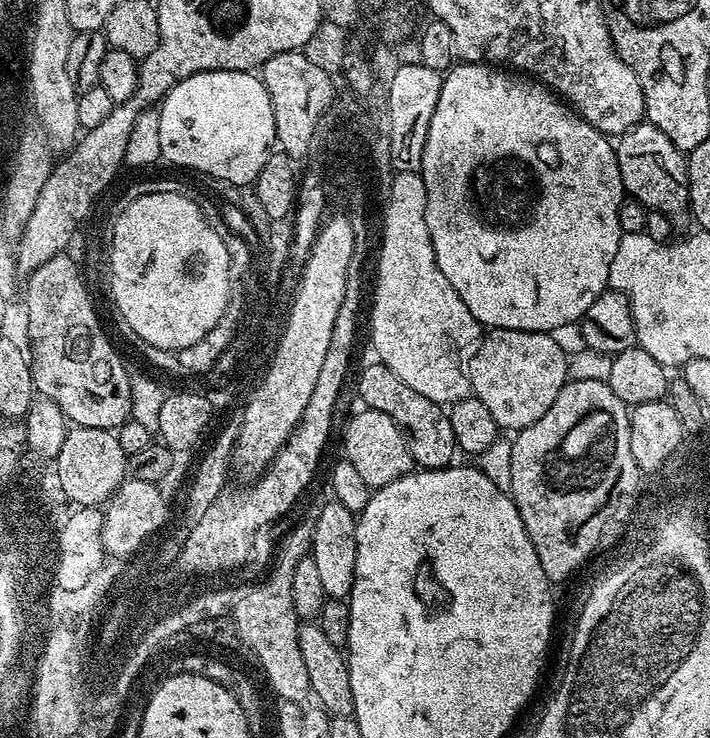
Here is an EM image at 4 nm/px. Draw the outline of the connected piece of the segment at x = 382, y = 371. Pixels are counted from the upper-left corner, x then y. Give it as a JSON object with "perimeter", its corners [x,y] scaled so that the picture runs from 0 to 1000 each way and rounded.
{"perimeter":[[[534,491],[518,493],[507,504],[507,516],[503,518],[501,526],[513,541],[513,553],[525,553],[546,561],[569,585],[582,630],[593,636],[628,634],[641,625],[637,622],[645,618],[645,608],[639,593],[639,577],[634,577],[630,557],[621,549],[606,545],[606,539],[596,534],[577,528],[577,523],[572,523],[572,518],[566,518],[566,512],[555,507],[555,501]]]}

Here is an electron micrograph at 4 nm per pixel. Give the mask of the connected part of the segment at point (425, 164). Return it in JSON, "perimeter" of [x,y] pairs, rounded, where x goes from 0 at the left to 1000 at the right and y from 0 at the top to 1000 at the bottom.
{"perimeter":[[[642,84],[630,98],[624,99],[624,106],[623,122],[617,127],[617,144],[611,144],[611,160],[606,160],[606,176],[600,182],[600,203],[594,209],[594,220],[589,229],[592,240],[600,247],[600,306],[606,312],[606,328],[611,333],[611,350],[617,355],[617,366],[623,366],[623,371],[628,371],[628,382],[634,382],[634,388],[639,388],[639,393],[645,393],[645,404],[651,404],[651,409],[656,409],[656,420],[662,420],[662,425],[668,425],[668,431],[683,446],[711,444],[713,447],[741,447],[742,450],[777,453],[785,449],[782,444],[794,444],[799,439],[806,438],[810,440],[825,425],[825,420],[831,420],[831,409],[837,409],[837,404],[846,401],[856,390],[859,355],[865,355],[865,343],[870,339],[870,328],[876,318],[870,301],[870,285],[882,270],[882,262],[876,240],[872,236],[870,214],[863,191],[837,171],[831,171],[831,165],[821,163],[817,153],[796,140],[776,119],[766,118],[759,108],[745,106],[742,102],[728,100],[725,96],[711,95],[708,91],[690,87]]]}

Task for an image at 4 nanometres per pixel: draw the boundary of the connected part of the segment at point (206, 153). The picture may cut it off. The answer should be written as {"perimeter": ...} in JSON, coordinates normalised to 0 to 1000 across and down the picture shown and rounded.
{"perimeter":[[[313,95],[306,98],[276,98],[272,103],[265,103],[261,108],[252,108],[248,115],[238,119],[237,126],[232,127],[230,136],[223,142],[225,153],[225,191],[228,192],[228,203],[237,205],[237,211],[256,224],[273,225],[277,230],[285,230],[289,236],[310,238],[327,249],[337,249],[339,252],[349,252],[356,248],[366,229],[375,225],[375,220],[380,210],[380,205],[390,199],[389,194],[389,172],[386,171],[386,144],[380,138],[380,127],[375,122],[370,108],[359,96],[352,98],[331,98],[330,95]]]}

